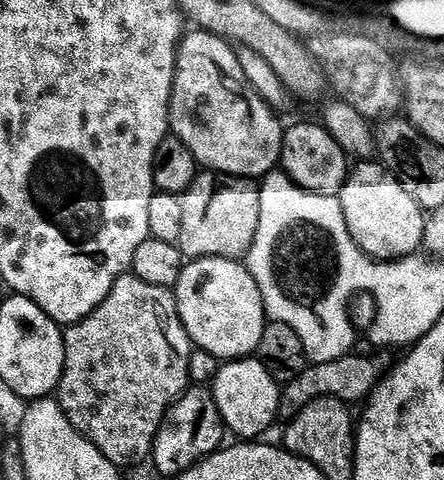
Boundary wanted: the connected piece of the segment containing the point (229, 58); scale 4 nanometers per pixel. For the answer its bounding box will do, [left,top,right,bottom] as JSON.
[171,30,257,178]

